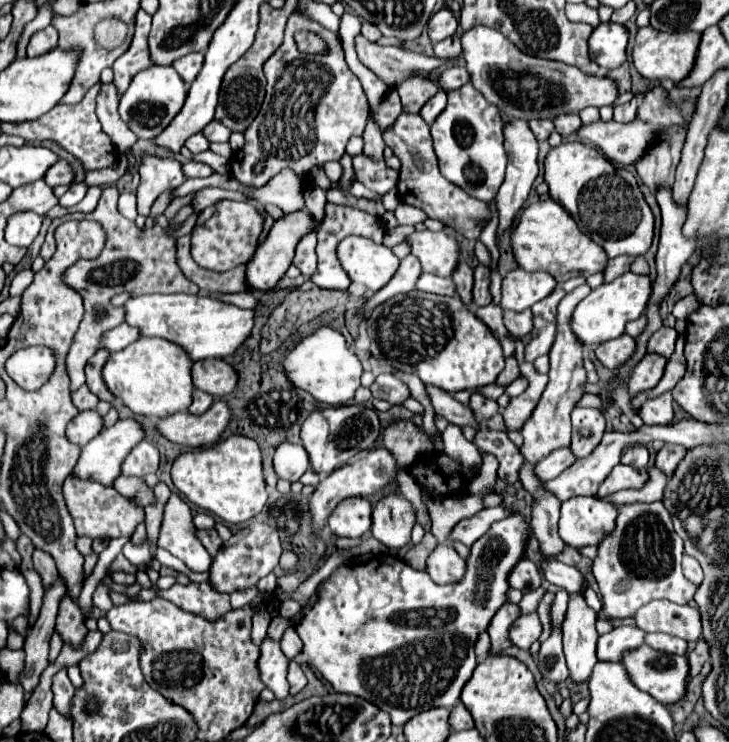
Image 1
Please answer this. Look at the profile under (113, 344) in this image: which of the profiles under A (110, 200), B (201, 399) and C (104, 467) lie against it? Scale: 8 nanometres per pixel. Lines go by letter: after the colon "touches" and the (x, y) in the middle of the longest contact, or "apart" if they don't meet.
A: touches (105, 332)
B: apart
C: apart

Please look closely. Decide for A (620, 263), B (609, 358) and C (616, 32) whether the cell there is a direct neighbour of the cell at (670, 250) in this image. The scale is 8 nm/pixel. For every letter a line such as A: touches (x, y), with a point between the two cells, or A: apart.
A: apart
B: touches (636, 352)
C: apart

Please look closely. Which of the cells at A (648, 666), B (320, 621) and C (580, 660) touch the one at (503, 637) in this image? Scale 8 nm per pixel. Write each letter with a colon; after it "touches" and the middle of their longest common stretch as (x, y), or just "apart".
A: apart
B: touches (494, 615)
C: apart

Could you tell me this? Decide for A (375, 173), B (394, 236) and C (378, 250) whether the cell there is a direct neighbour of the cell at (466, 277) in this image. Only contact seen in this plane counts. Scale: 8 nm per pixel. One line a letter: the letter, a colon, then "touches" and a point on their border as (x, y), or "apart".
A: apart
B: apart
C: apart

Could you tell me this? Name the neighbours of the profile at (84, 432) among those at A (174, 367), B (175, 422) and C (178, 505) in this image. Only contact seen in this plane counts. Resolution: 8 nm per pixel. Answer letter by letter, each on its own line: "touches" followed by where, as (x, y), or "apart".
A: apart
B: apart
C: apart

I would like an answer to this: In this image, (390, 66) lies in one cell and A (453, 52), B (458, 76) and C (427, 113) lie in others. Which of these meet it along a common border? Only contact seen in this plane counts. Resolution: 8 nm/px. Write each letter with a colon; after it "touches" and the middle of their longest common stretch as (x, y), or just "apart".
A: touches (445, 58)
B: touches (450, 66)
C: apart

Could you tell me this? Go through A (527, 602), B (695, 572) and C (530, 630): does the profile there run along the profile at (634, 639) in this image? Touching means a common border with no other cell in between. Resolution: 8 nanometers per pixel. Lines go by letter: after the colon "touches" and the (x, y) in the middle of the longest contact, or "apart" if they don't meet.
A: apart
B: apart
C: apart

